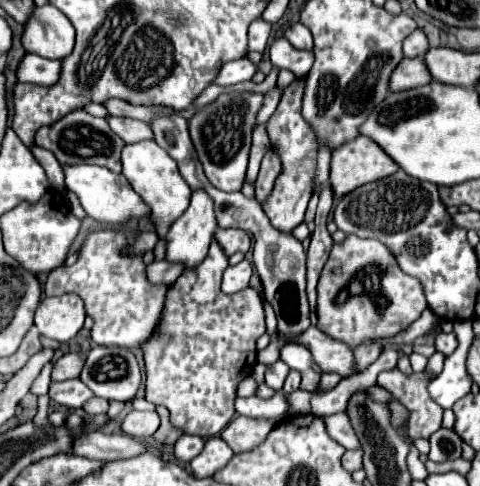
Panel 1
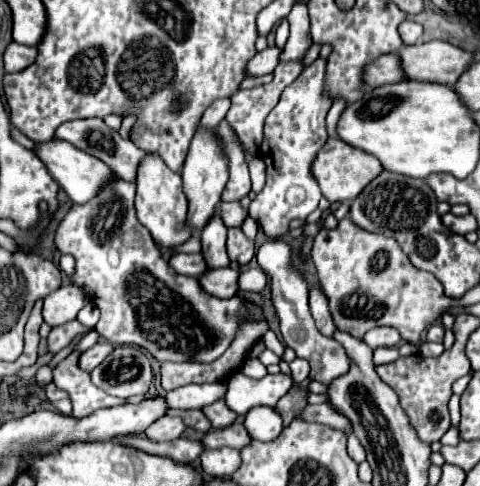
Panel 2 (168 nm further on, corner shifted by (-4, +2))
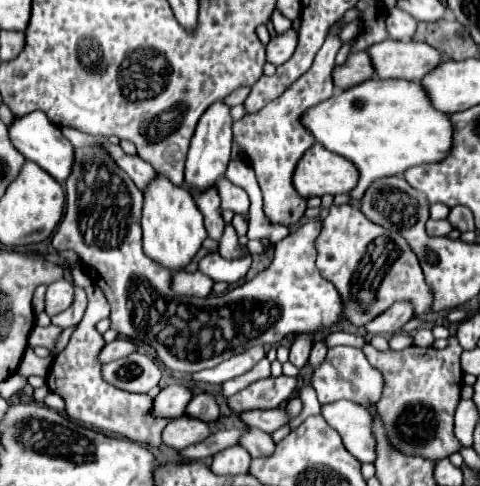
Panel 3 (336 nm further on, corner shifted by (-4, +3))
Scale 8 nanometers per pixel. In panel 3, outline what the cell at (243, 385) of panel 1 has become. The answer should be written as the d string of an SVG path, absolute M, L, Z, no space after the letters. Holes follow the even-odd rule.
M270 376L264 380L258 380L250 386L246 386L244 390L240 390L238 394L228 398L228 406L232 408L232 412L244 412L244 410L254 410L254 408L278 408L280 404L288 402L294 392L296 392L296 378L288 378L288 376Z

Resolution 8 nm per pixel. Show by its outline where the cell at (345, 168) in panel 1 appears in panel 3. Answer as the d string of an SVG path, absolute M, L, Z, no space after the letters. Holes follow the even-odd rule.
M314 144L298 160L292 184L302 198L350 192L358 184L358 170L342 156Z

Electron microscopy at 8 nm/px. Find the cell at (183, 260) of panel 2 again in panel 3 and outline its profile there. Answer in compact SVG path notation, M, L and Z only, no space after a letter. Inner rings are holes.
M218 252L208 254L200 260L200 272L210 276L214 282L226 282L226 284L236 284L242 280L252 264L252 256L242 256L238 260L226 260Z

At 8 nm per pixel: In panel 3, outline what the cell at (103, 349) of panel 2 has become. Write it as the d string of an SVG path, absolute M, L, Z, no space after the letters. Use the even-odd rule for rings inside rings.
M116 338L114 342L104 346L104 350L100 352L100 360L102 362L112 362L112 360L130 356L132 352L136 352L136 344L130 338Z

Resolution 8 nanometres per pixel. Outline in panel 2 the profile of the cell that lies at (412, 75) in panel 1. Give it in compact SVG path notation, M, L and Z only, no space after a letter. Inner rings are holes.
M388 53L384 57L378 57L372 65L366 67L366 85L368 87L382 87L382 85L404 81L404 79L408 79L408 77L402 69L402 61L400 61L398 53Z

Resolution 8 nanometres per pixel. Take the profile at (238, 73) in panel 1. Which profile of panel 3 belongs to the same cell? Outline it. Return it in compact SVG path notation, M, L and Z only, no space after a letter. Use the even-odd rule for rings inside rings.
M290 28L284 34L276 34L274 38L270 38L266 48L266 58L274 66L280 66L294 54L296 46L298 46L298 30Z

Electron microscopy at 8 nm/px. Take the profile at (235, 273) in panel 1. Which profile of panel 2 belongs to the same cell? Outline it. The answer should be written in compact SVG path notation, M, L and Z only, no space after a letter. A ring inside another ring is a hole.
M232 267L212 269L212 271L206 271L200 277L200 285L210 295L216 295L216 297L234 297L238 293L238 277L240 277L240 271L232 269Z

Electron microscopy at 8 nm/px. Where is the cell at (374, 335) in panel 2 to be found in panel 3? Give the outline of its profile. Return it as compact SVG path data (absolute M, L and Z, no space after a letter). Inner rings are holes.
M400 302L400 304L392 304L386 312L382 312L382 316L376 316L374 320L370 320L370 324L366 324L366 330L370 334L394 334L400 332L400 328L414 318L414 308L412 304Z

